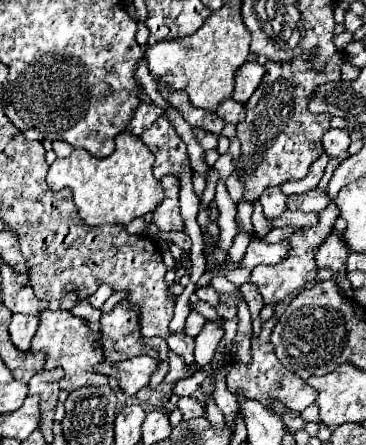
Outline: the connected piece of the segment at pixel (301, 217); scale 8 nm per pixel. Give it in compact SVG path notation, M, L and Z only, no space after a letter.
M284 211L282 217L278 217L276 221L270 221L272 227L286 227L286 225L294 225L294 227L312 227L318 225L320 215L318 213L302 213L302 211Z

